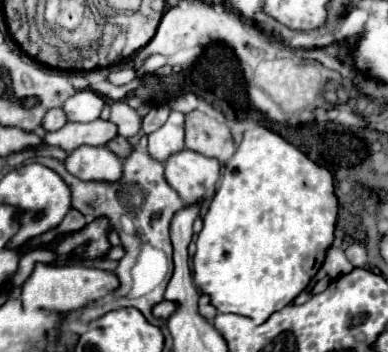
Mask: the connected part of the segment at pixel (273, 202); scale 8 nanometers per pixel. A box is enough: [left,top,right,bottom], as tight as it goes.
[193,125,339,325]

